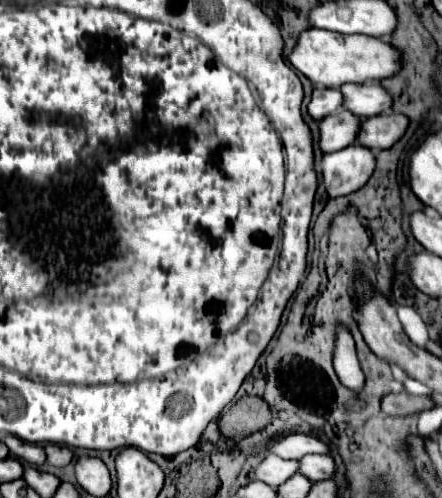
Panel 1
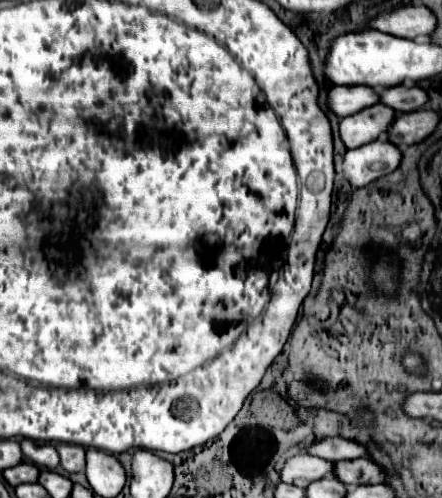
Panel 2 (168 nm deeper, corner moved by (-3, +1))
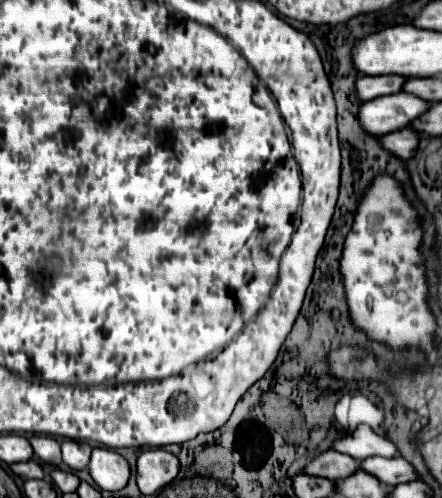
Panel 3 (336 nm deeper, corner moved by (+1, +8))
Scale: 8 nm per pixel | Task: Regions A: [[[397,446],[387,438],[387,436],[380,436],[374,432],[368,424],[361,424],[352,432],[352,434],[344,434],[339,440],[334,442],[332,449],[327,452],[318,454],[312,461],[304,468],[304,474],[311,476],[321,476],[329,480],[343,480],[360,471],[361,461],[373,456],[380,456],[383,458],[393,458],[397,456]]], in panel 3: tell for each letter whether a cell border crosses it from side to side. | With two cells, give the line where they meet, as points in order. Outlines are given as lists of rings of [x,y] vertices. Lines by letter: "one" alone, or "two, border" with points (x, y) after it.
A: two, border (332, 449), (347, 453), (360, 461)

